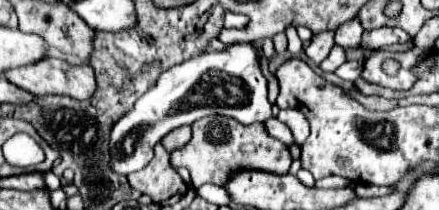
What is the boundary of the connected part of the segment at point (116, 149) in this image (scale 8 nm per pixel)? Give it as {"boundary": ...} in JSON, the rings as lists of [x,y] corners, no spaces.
{"boundary":[[[234,44],[224,52],[198,54],[166,70],[156,86],[148,90],[134,108],[124,114],[112,128],[110,136],[110,170],[128,176],[142,170],[154,158],[154,146],[174,128],[192,124],[202,116],[230,116],[240,124],[264,122],[272,116],[268,102],[266,78],[260,72],[258,54],[250,44]]]}

